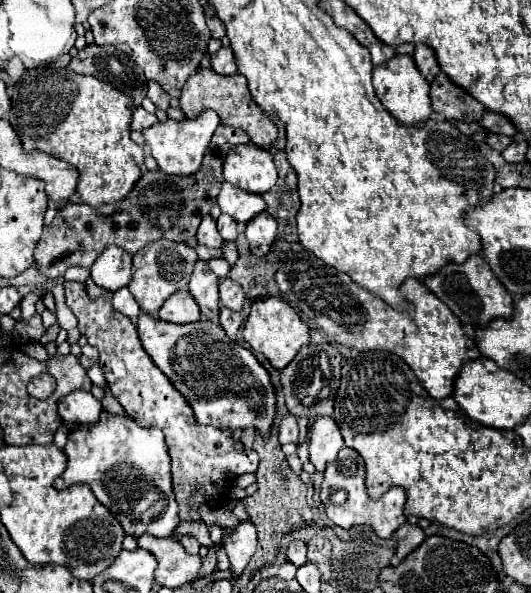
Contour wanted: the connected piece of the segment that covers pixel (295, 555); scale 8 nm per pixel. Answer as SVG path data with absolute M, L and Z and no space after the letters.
M294 539L290 545L288 545L288 561L294 563L296 567L304 565L308 559L306 559L306 543L300 541L300 539Z

